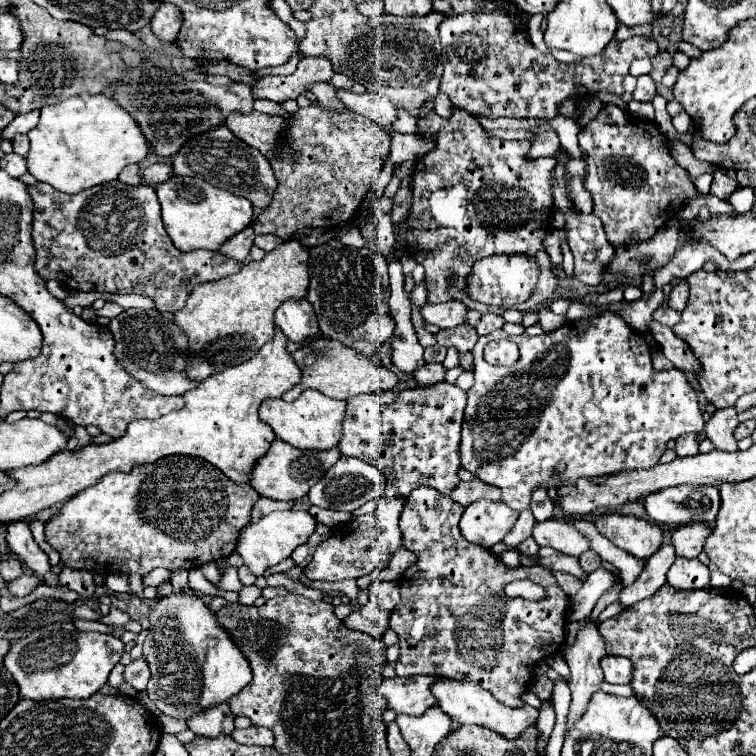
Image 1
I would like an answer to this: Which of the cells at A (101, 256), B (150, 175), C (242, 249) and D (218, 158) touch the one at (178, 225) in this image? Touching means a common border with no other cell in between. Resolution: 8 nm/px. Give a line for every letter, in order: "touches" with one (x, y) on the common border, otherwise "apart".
A: touches (169, 236)
B: touches (164, 181)
C: touches (235, 235)
D: touches (216, 187)

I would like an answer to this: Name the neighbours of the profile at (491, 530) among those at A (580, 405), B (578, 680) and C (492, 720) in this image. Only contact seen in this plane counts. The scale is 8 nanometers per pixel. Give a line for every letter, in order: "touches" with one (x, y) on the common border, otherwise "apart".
A: touches (509, 506)
B: apart
C: apart

